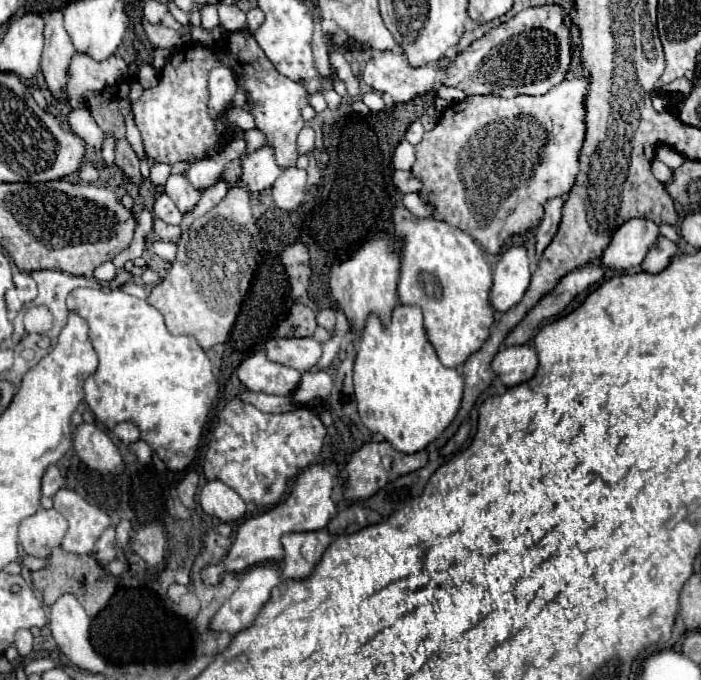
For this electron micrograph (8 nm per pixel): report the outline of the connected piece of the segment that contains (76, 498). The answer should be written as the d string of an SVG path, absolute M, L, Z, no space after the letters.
M60 490L54 496L54 508L68 520L68 534L62 540L62 548L74 554L92 554L96 540L106 528L110 528L110 516L84 500L74 490Z

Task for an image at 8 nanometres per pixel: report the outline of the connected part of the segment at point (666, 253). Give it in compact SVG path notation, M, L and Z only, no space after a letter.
M658 236L656 246L652 246L652 248L648 250L648 254L646 254L644 262L642 262L642 270L644 270L644 272L650 272L650 274L662 272L662 270L670 264L670 258L672 258L676 252L678 252L678 246L676 246L672 240L668 240L668 238L664 238L664 236Z

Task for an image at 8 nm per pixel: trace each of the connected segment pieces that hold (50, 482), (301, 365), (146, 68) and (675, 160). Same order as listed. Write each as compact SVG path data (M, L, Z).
M50 466L46 476L44 476L44 480L42 480L42 494L44 496L54 496L64 486L66 486L66 480L60 474L60 470L56 466Z
M272 338L264 346L268 360L308 372L322 356L322 344L314 338Z
M142 64L138 70L138 82L142 88L152 88L158 84L158 72L150 64Z
M658 146L654 158L660 160L660 162L664 162L664 164L668 164L672 170L676 170L684 162L684 156L680 152L672 150L670 146Z

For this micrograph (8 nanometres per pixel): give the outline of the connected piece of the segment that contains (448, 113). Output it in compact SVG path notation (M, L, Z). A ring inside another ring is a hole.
M566 78L558 86L554 86L544 96L516 96L516 98L498 98L498 96L466 96L462 102L450 104L438 118L436 126L424 134L422 142L416 144L416 162L412 166L412 174L422 180L422 186L426 190L420 190L420 198L424 204L432 208L432 216L438 220L444 220L464 232L468 232L472 238L476 238L488 254L500 254L504 242L514 234L526 234L528 230L534 230L544 214L544 202L556 196L564 196L574 186L576 174L578 174L578 154L584 140L584 96L588 90L588 78Z

